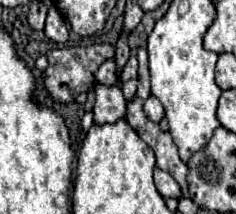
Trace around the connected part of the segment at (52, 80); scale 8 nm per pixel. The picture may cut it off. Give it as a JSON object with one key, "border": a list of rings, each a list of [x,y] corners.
{"border":[[[96,43],[96,45],[90,46],[64,47],[64,49],[48,51],[46,57],[50,61],[48,69],[44,71],[44,83],[46,83],[48,93],[62,103],[70,103],[80,93],[88,93],[88,89],[94,87],[94,73],[104,61],[114,59],[114,45],[112,43]]]}

